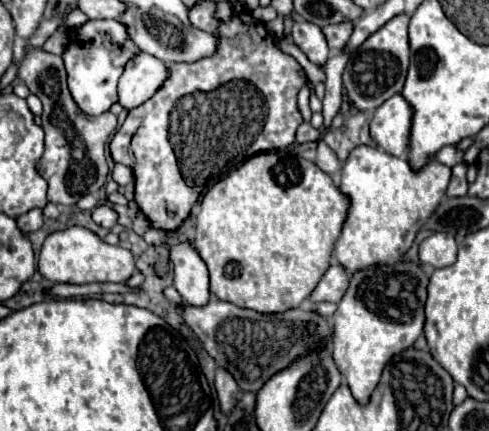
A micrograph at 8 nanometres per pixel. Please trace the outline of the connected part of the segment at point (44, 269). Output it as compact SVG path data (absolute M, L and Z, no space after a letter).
M83 226L53 232L45 238L37 262L39 274L53 284L89 284L89 282L127 282L135 272L135 256L131 250L103 242L95 232Z

